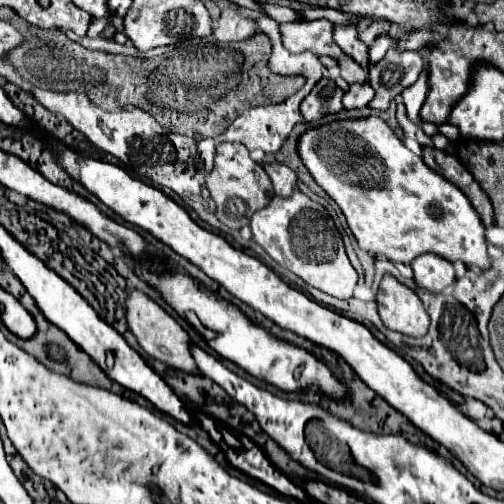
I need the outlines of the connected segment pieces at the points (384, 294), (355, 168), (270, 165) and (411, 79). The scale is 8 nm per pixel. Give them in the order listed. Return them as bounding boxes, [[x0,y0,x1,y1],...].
[[377,274,429,338],[299,118,491,270],[261,162,297,196],[369,48,423,110]]

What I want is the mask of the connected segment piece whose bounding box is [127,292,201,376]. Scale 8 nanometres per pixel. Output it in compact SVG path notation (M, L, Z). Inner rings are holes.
M131 292L131 296L127 298L127 322L129 322L129 328L131 332L135 334L139 346L151 356L151 358L157 358L161 362L165 362L167 366L171 368L177 368L177 370L183 370L187 374L195 374L195 376L201 376L197 364L195 364L195 358L189 350L191 346L191 340L187 336L187 332L159 306L155 304L151 298L147 298L143 292Z

